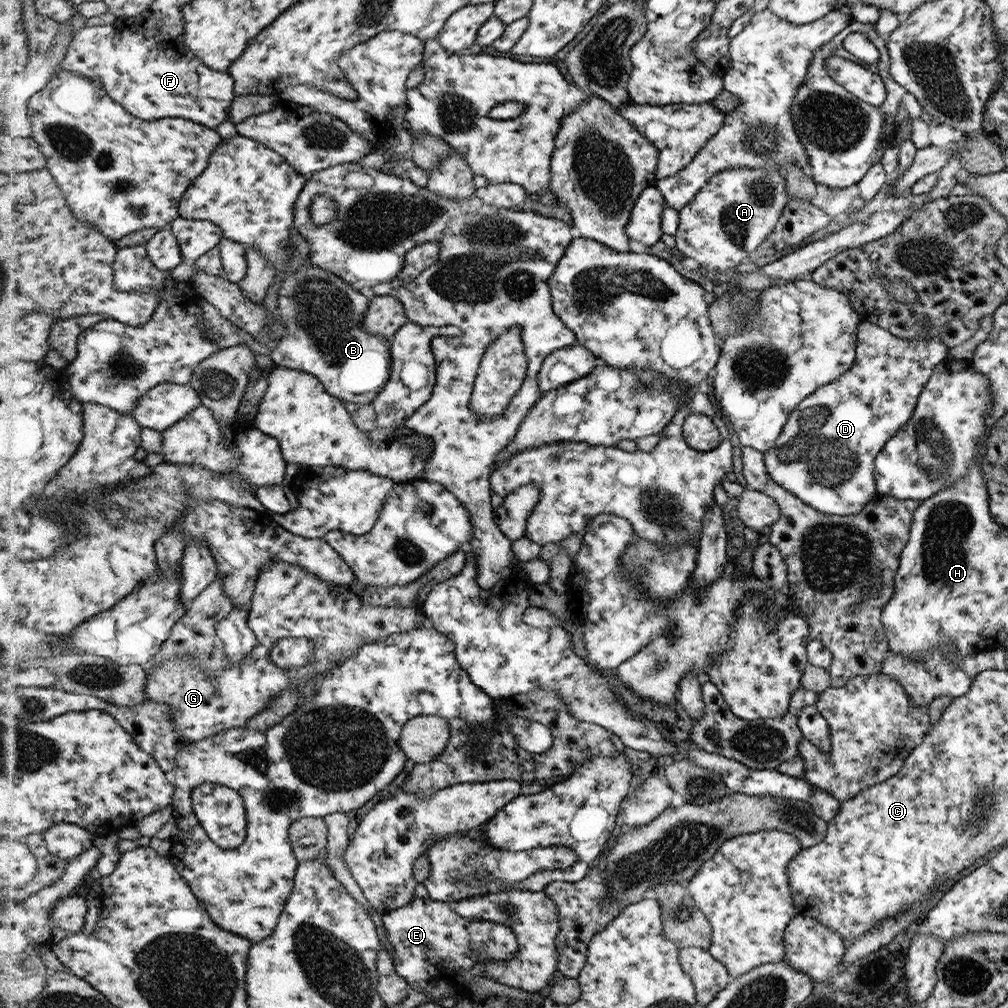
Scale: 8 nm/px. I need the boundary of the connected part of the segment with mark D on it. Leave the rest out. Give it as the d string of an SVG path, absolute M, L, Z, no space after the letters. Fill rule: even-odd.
M861 322L856 361L850 371L806 397L789 414L789 420L773 448L763 453L763 464L772 480L826 515L846 516L860 512L876 492L874 458L888 441L905 428L913 416L922 389L936 367L948 357L949 349L938 338L902 339L873 323Z

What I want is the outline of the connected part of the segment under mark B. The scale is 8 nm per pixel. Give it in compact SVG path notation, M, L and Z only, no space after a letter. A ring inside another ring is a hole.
M306 265L282 281L278 296L279 321L286 335L279 339L276 347L271 348L269 356L274 367L313 374L331 395L344 403L355 402L360 406L372 403L392 377L393 356L390 355L390 338L370 335L364 329L364 318L371 301L367 293L356 291L349 282L319 266Z

